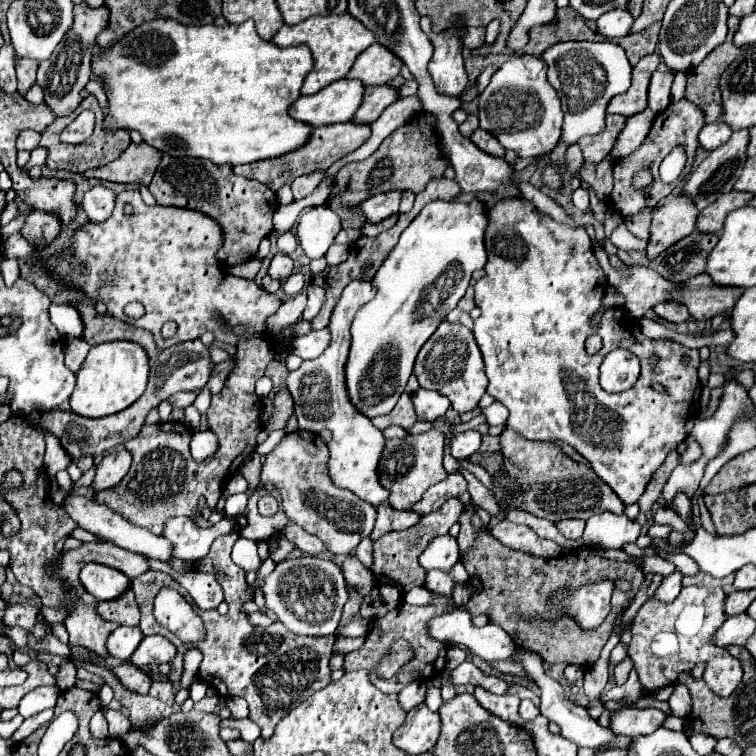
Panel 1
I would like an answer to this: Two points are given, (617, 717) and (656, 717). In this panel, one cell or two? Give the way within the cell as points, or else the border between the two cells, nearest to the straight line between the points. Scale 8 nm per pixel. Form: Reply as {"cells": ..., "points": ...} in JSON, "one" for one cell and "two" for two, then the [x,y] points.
{"cells":"one","points":[[655,713]]}

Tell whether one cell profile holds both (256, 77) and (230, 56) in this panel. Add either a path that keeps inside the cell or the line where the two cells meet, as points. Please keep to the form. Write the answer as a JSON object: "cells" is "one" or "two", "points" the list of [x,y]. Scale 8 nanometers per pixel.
{"cells":"one","points":[[253,70]]}

